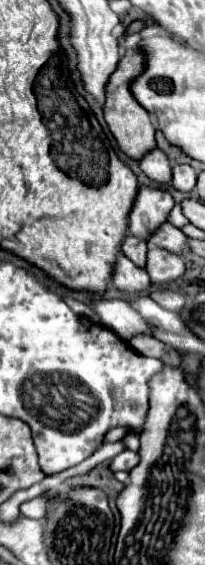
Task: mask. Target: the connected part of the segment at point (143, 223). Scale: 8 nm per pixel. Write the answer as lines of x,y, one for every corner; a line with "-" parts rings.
139,186
133,210
129,214
129,232
145,238
163,222
167,222
169,210
175,206
175,200
167,190

